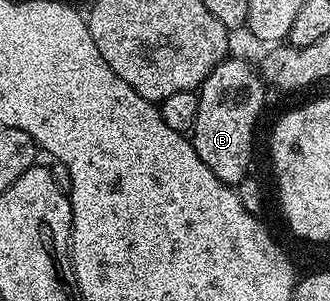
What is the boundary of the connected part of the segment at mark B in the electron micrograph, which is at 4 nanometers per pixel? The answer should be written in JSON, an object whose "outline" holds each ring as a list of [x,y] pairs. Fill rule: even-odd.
{"outline":[[[228,58],[207,75],[197,91],[197,122],[189,139],[195,145],[201,162],[205,162],[205,166],[209,166],[209,170],[213,170],[221,182],[236,186],[252,171],[251,151],[255,148],[255,123],[263,112],[263,99],[268,92],[265,81],[254,63]]]}

